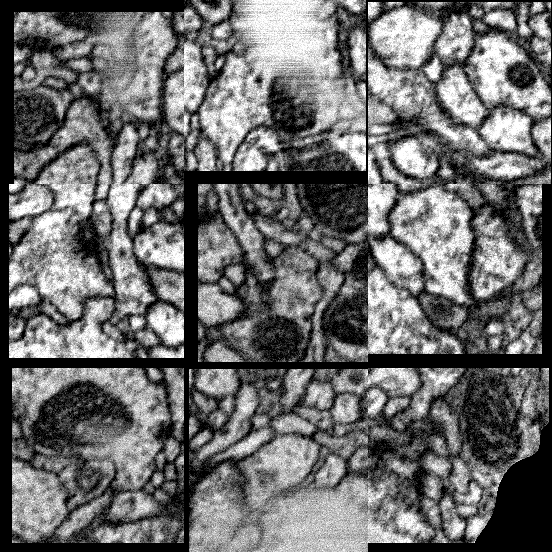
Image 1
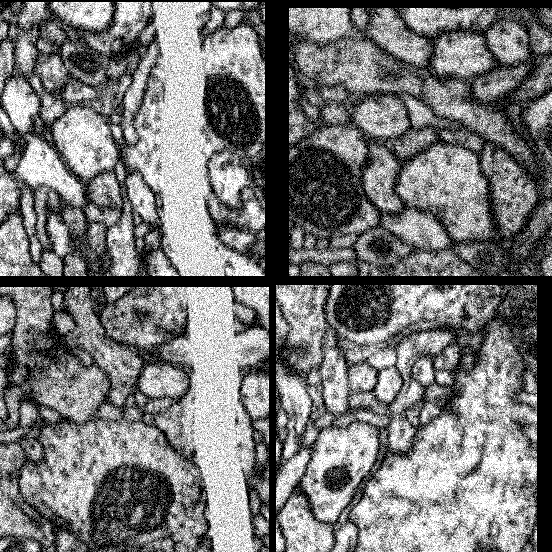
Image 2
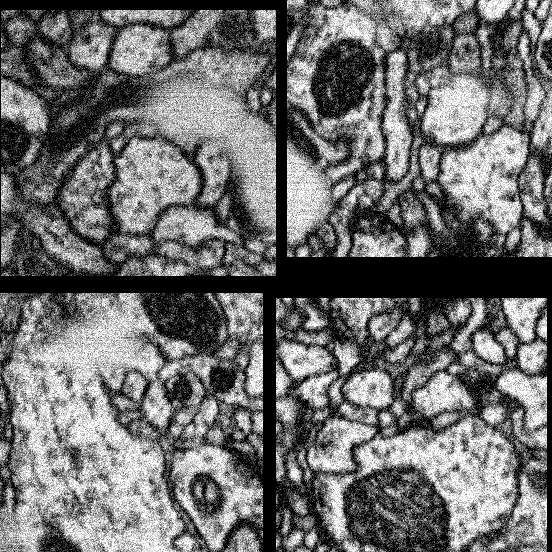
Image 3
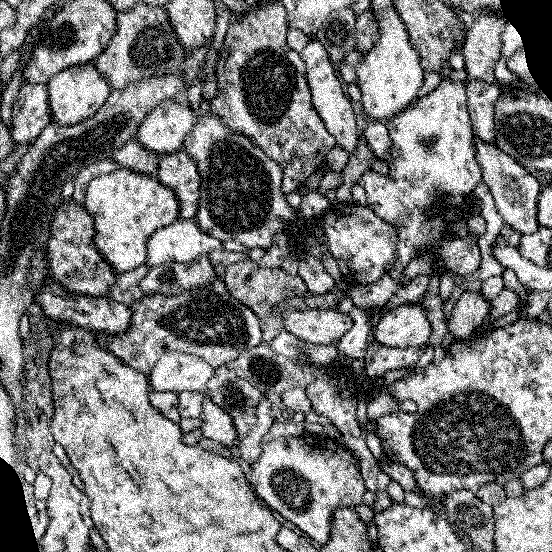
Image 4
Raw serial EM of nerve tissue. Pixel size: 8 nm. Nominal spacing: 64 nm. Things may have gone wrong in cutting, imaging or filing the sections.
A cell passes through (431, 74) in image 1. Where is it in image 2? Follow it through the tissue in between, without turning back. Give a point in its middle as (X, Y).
(359, 16)

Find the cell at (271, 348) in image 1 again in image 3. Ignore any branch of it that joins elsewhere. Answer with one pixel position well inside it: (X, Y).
(244, 305)

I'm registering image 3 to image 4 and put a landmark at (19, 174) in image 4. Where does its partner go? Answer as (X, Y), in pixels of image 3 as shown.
(68, 104)

